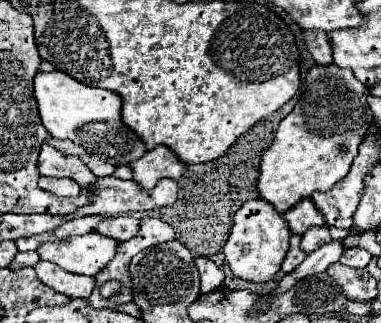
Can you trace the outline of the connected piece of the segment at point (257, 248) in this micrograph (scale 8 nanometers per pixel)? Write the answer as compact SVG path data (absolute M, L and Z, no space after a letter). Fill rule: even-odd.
M248 200L242 208L234 214L234 226L230 230L228 242L224 244L224 256L230 264L234 276L244 278L248 282L266 282L272 280L274 274L280 270L280 264L288 252L290 228L282 214L266 200Z

